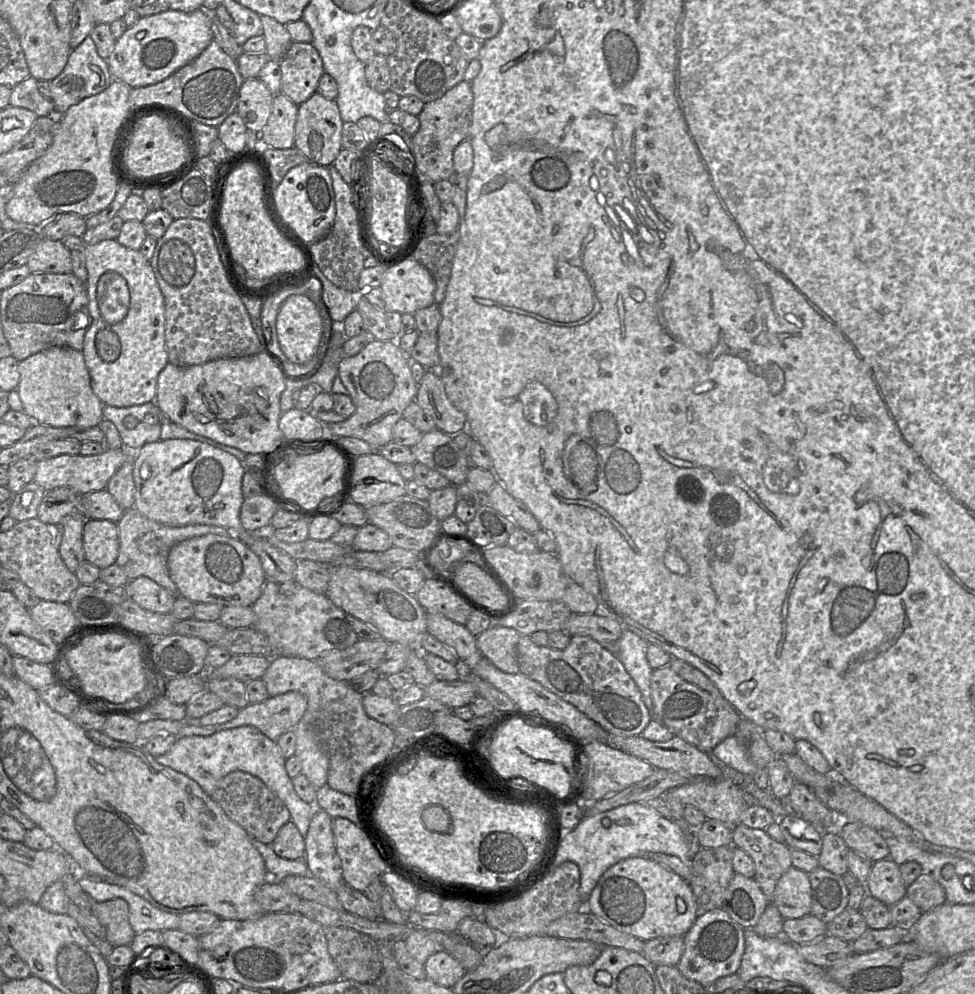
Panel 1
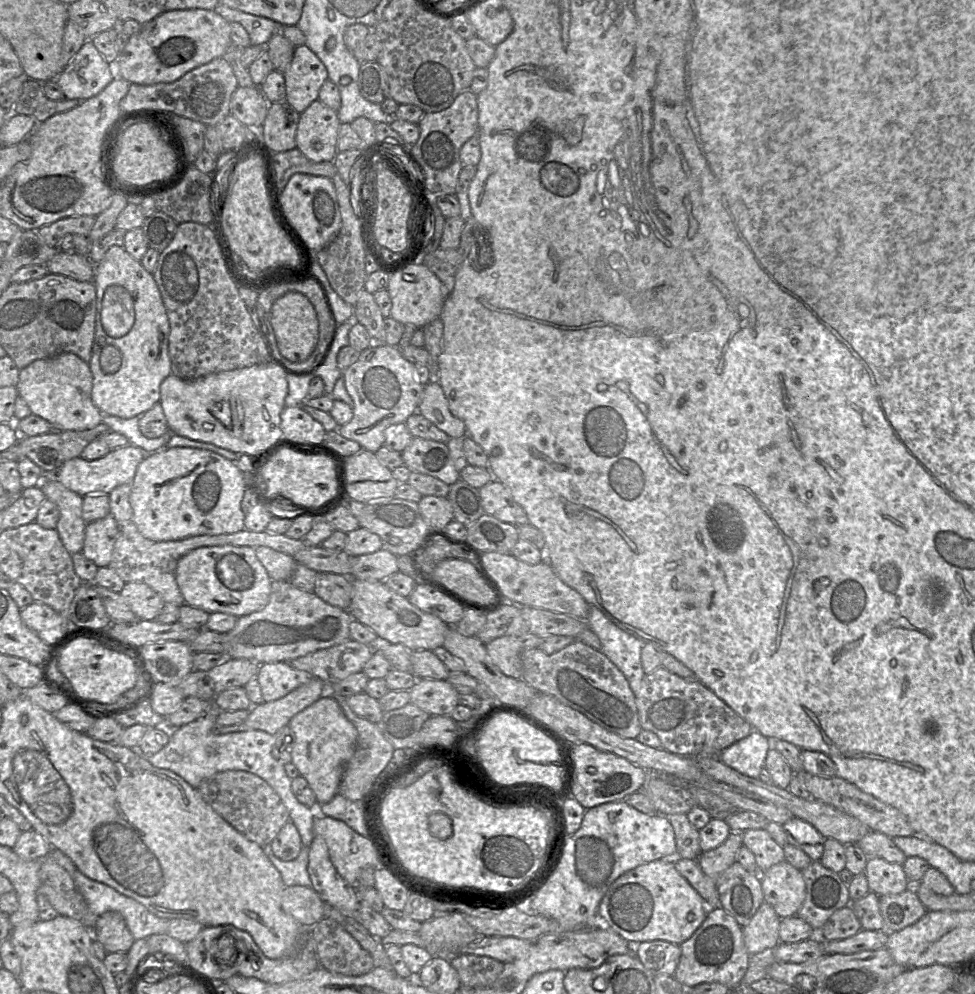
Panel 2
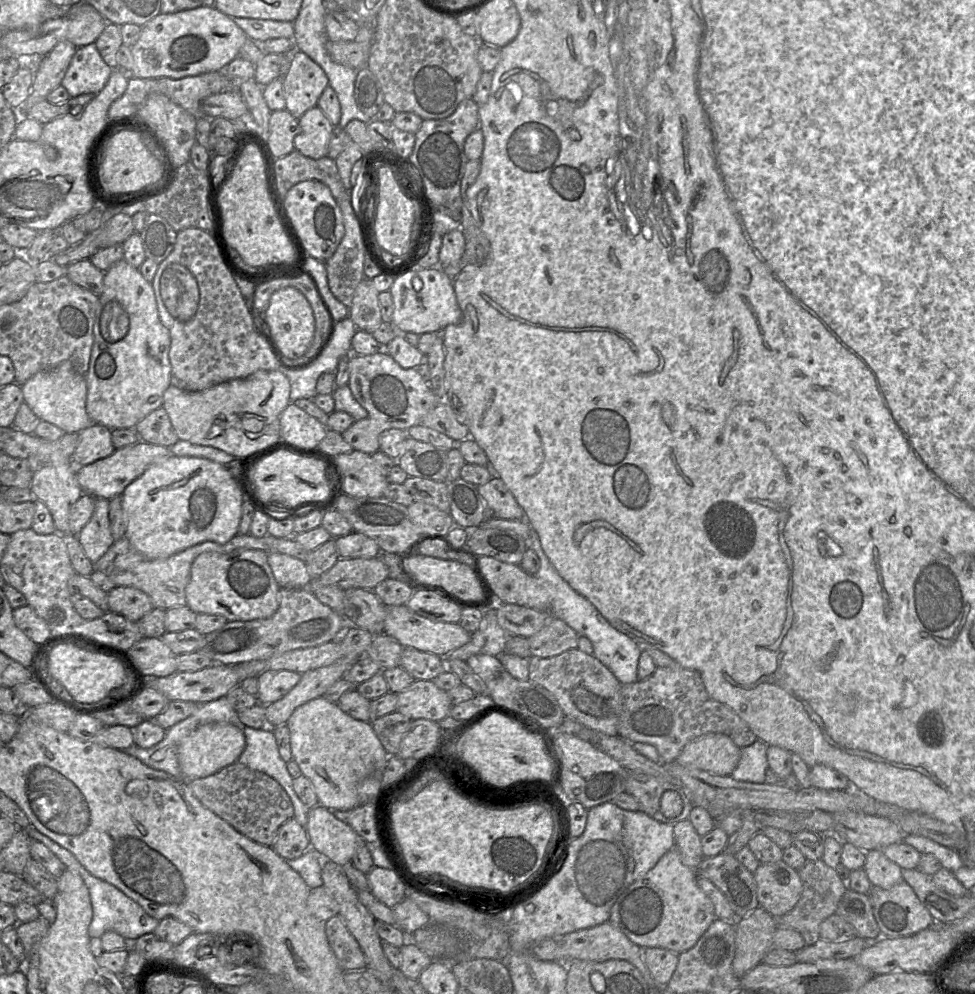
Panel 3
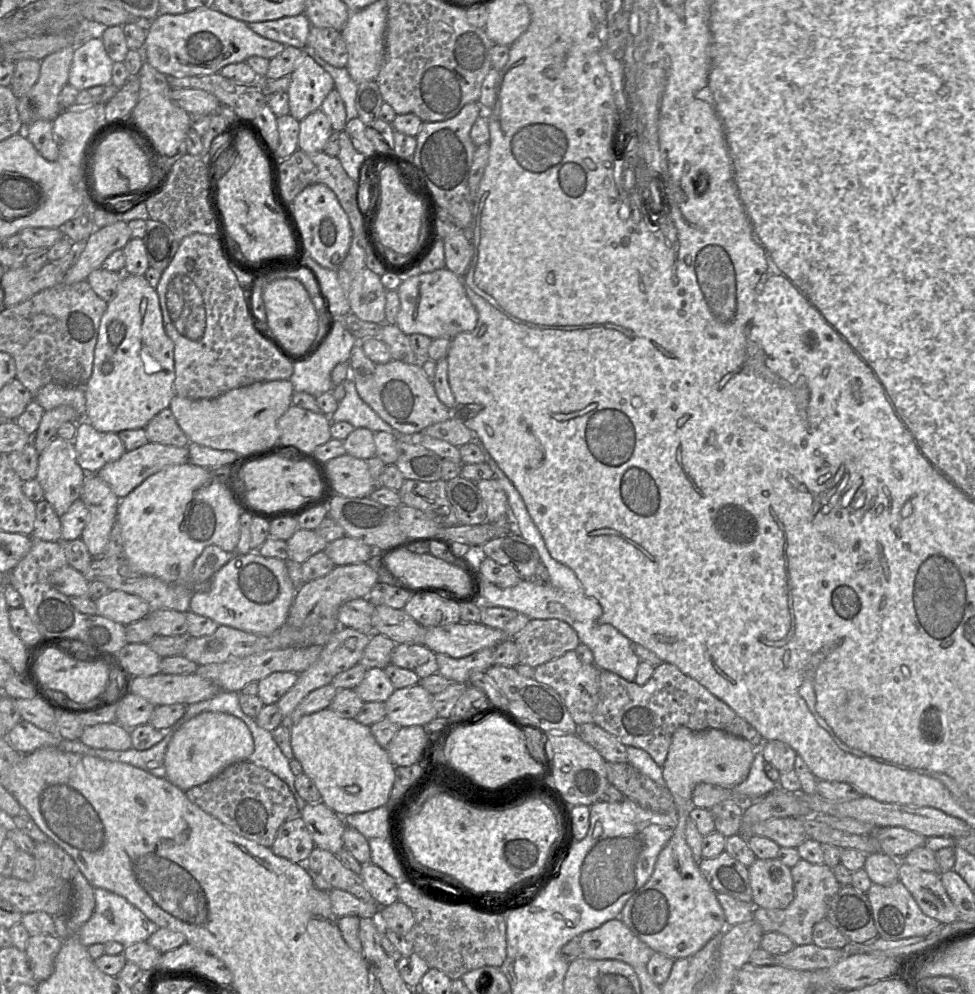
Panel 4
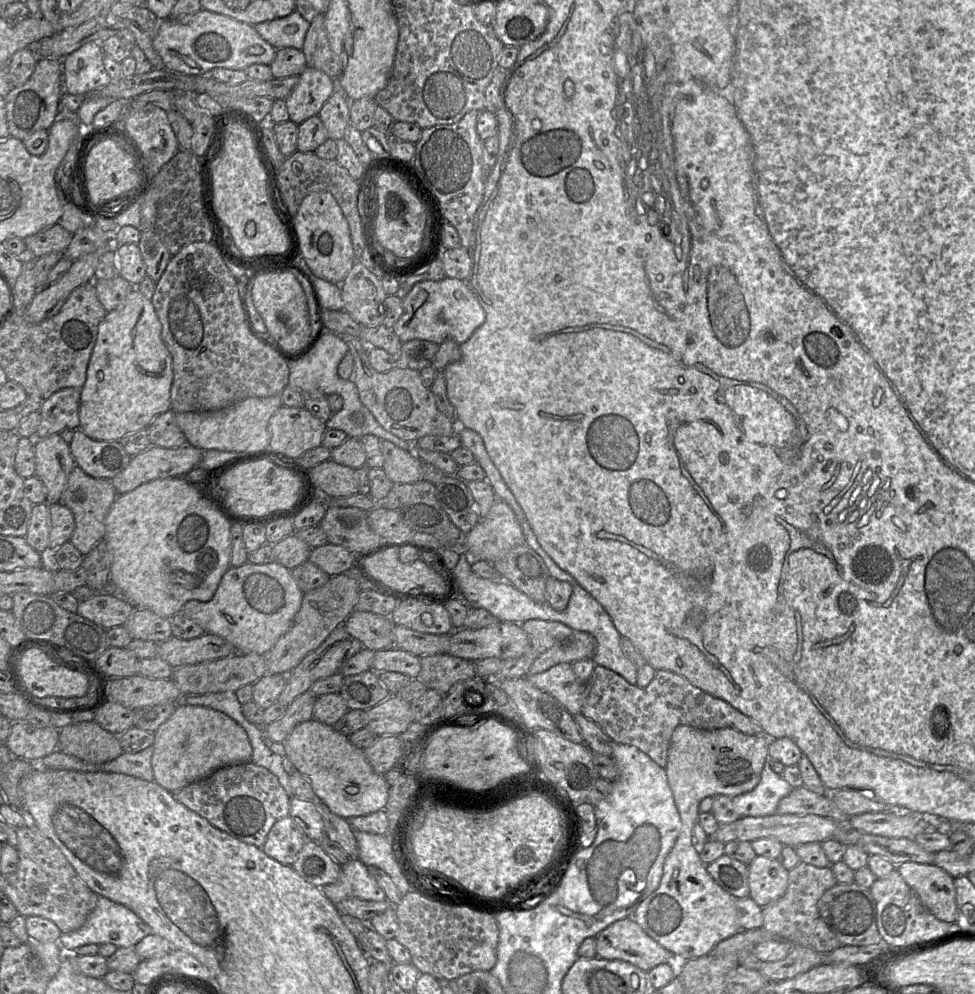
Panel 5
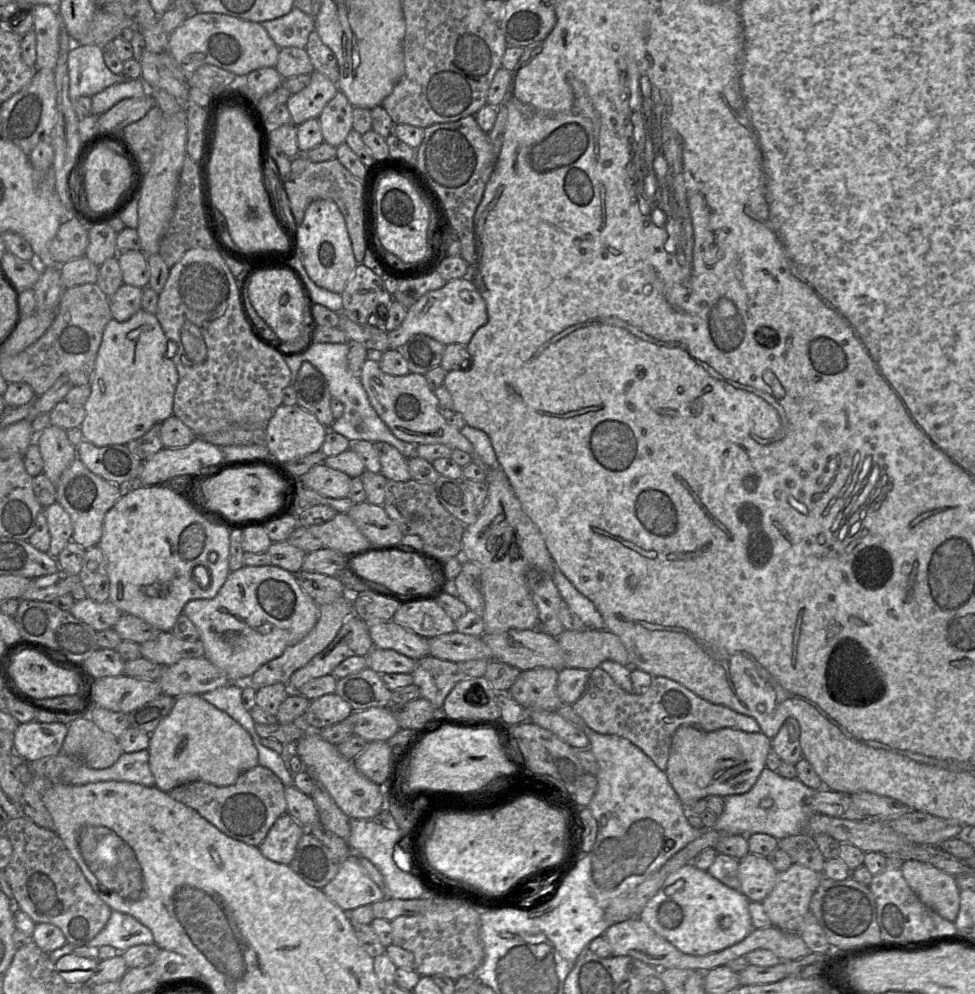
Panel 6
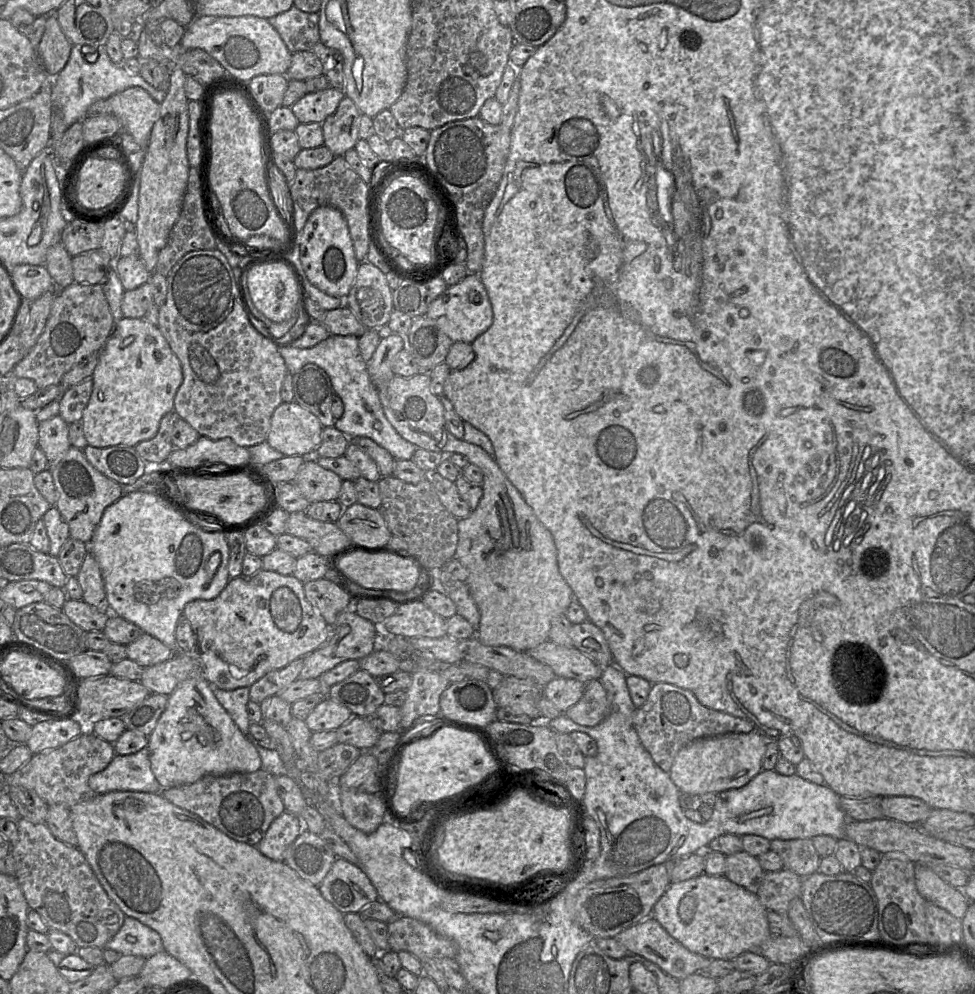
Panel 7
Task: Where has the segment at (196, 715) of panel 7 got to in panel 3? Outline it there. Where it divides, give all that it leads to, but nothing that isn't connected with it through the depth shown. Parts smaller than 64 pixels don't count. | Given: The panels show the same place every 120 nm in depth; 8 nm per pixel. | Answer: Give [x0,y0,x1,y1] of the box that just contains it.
[178,723,246,781]

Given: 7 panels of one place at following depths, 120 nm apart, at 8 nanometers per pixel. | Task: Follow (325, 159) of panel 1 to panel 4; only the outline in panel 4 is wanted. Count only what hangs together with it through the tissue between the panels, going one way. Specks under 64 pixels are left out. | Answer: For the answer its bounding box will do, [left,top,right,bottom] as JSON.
[298,109,332,154]

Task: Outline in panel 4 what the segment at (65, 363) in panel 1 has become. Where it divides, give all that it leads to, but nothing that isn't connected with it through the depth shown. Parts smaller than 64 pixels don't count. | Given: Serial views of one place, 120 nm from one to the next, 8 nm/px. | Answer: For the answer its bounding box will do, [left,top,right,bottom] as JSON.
[33,384,86,419]

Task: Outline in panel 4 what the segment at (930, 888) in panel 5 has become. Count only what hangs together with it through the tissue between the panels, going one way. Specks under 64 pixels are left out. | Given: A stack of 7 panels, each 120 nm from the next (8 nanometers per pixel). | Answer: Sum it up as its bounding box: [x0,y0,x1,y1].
[899,860,958,924]

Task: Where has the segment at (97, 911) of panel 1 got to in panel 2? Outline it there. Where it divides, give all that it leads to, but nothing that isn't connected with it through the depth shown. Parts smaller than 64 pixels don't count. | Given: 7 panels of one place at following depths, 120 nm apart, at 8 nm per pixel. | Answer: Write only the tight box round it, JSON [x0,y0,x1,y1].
[92,913,135,953]

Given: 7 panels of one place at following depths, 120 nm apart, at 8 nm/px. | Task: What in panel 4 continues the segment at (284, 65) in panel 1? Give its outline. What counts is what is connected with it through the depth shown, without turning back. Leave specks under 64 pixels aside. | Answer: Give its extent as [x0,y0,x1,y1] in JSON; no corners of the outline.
[287,51,335,121]

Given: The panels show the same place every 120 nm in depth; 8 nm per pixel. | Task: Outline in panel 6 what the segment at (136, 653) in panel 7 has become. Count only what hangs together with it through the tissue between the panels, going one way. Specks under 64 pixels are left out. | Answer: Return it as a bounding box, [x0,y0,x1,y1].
[140,632,204,666]

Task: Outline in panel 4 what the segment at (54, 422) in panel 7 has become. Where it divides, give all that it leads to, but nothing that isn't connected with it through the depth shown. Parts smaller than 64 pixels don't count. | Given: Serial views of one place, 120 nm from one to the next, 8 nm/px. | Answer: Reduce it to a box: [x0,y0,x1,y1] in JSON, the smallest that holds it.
[36,437,86,517]

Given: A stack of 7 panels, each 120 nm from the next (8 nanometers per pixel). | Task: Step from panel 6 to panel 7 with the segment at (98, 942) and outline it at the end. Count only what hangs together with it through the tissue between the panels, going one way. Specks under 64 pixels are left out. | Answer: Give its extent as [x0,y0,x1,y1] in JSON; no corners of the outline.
[103,916,164,958]

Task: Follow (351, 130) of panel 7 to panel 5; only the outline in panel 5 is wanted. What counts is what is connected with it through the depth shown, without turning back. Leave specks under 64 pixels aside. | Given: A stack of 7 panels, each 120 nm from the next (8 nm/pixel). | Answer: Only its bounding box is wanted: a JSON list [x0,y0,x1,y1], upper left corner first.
[319,89,351,141]

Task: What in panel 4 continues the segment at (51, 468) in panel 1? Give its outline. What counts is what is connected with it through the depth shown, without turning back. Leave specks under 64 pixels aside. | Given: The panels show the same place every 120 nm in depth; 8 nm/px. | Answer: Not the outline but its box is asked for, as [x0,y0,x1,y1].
[96,442,189,498]

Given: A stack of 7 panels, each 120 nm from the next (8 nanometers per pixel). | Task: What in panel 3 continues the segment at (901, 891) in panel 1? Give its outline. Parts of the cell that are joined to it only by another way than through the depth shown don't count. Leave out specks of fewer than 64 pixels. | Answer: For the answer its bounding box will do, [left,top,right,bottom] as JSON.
[863,850,904,890]

